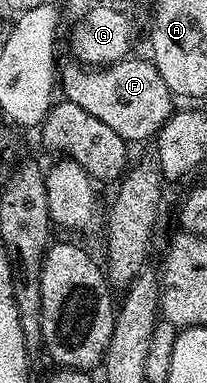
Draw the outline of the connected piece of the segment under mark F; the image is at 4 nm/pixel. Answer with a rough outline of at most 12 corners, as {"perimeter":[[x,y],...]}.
{"perimeter":[[151,60],[63,66],[70,103],[123,141],[155,138],[173,95]]}

